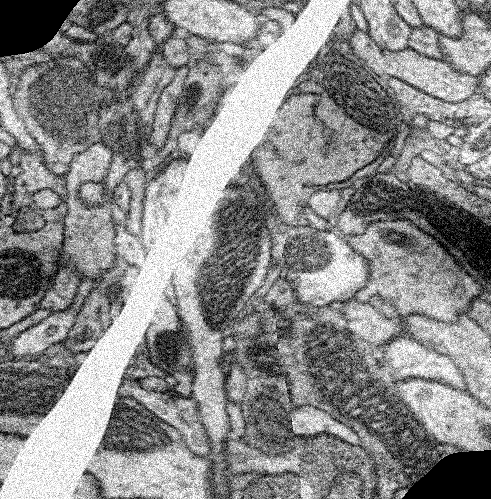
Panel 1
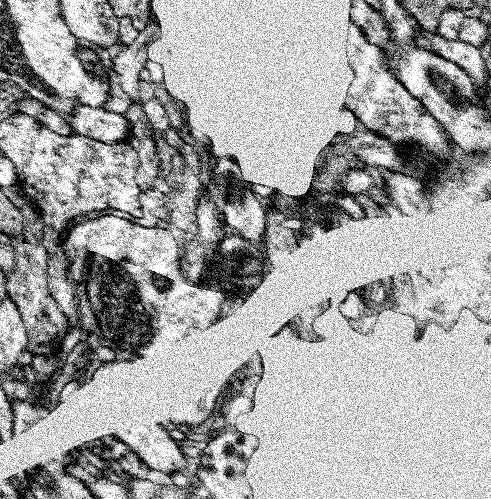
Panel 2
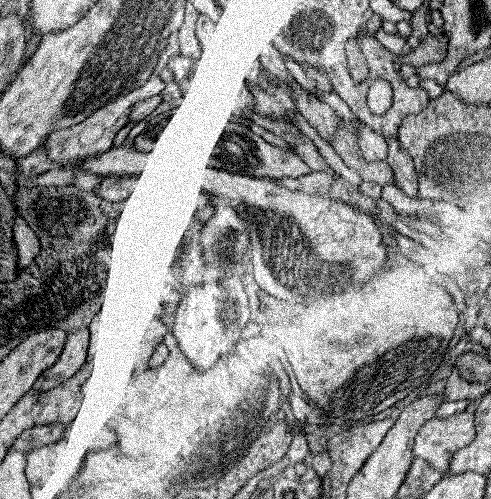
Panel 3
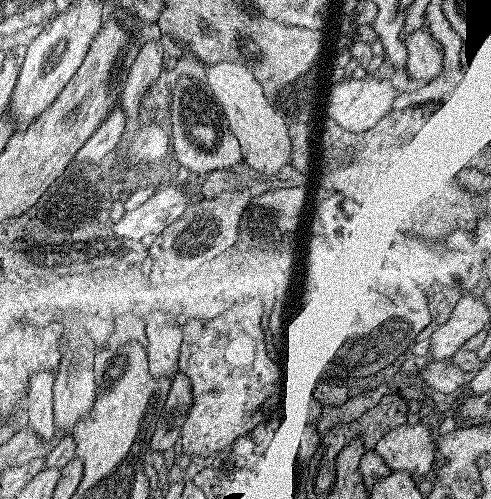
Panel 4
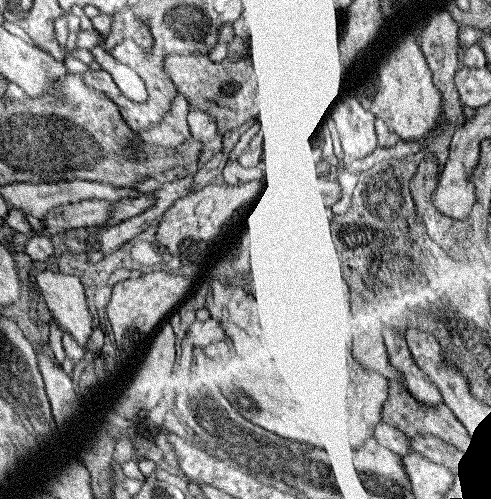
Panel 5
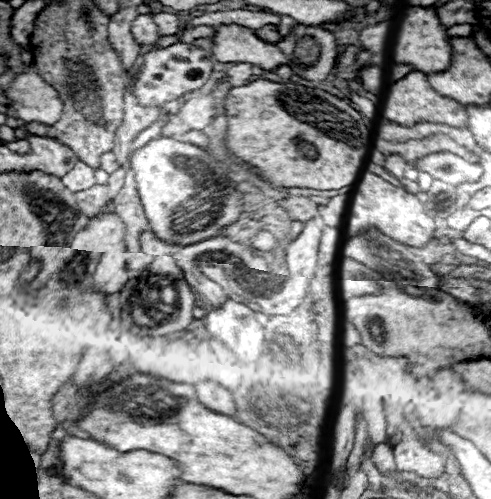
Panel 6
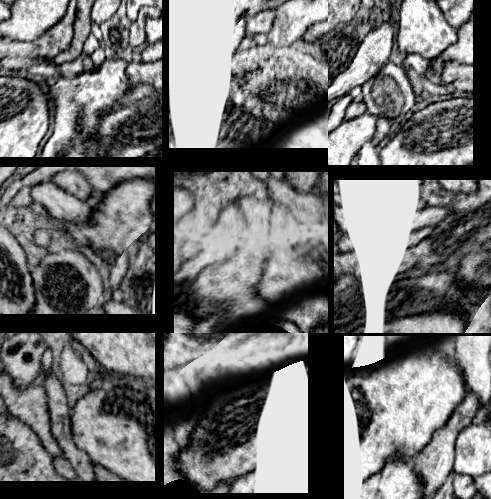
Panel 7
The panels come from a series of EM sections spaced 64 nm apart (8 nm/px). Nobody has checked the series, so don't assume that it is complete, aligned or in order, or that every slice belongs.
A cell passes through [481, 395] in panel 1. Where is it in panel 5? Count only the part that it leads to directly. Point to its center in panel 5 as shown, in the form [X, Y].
[401, 410]

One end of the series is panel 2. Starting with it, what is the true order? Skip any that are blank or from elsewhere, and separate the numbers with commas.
2, 4, 6, 7, 5, 3, 1

